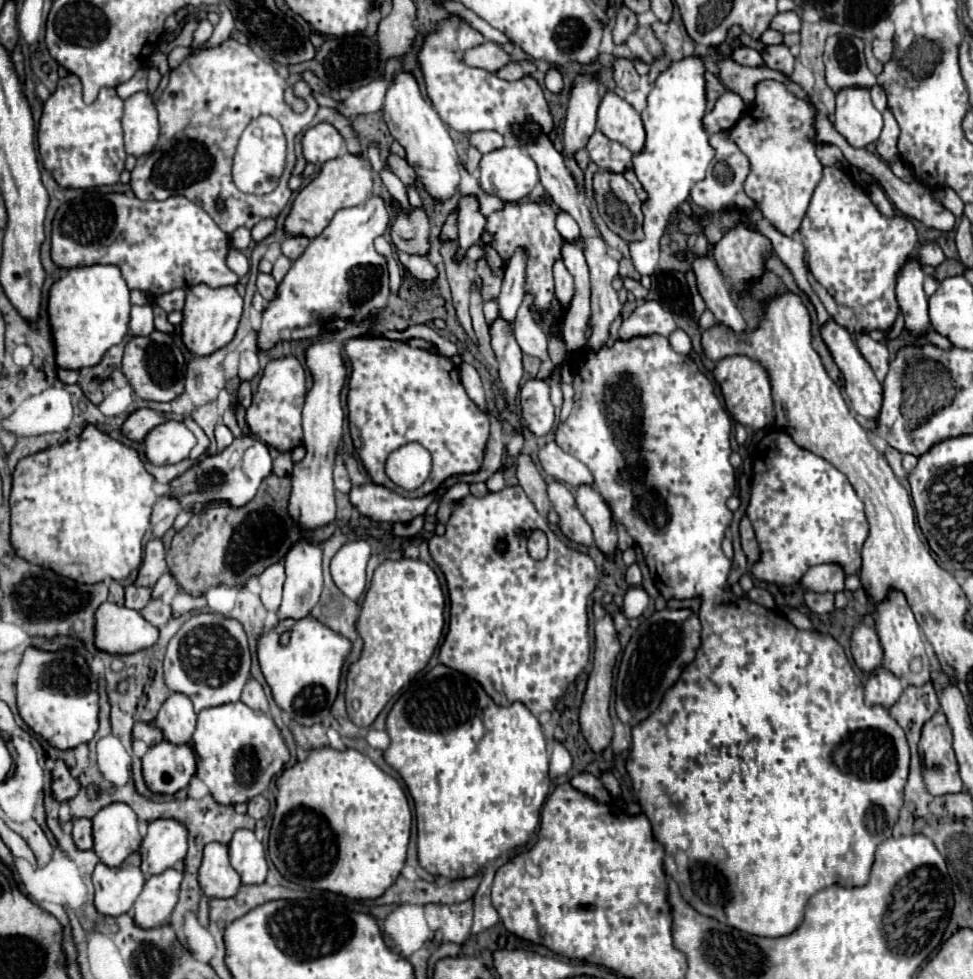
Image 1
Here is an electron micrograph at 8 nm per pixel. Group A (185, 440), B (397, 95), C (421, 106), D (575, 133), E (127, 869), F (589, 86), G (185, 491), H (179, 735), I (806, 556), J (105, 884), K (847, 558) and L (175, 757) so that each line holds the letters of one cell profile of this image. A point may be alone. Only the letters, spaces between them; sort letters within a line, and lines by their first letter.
A
B C
D F
E J
G
H
I K
L

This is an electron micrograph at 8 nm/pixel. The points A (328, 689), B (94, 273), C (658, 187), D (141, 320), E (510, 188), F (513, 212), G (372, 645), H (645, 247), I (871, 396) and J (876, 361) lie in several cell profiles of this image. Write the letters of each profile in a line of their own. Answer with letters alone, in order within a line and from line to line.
A
B
C H
D
E
F
G
I
J

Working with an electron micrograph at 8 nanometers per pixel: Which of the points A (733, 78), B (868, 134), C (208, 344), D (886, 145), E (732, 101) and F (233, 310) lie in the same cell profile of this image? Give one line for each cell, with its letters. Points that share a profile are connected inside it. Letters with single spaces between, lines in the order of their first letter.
A
B
C F
D
E

